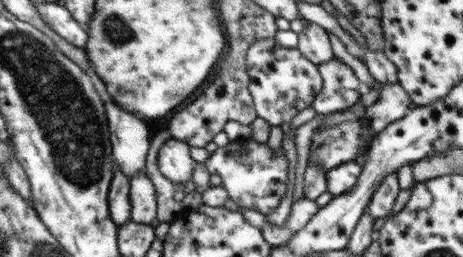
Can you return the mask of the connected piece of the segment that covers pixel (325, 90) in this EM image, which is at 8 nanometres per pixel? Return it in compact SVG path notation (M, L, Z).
M333 59L317 67L322 77L321 91L312 103L317 114L342 111L360 99L363 86L347 64Z

